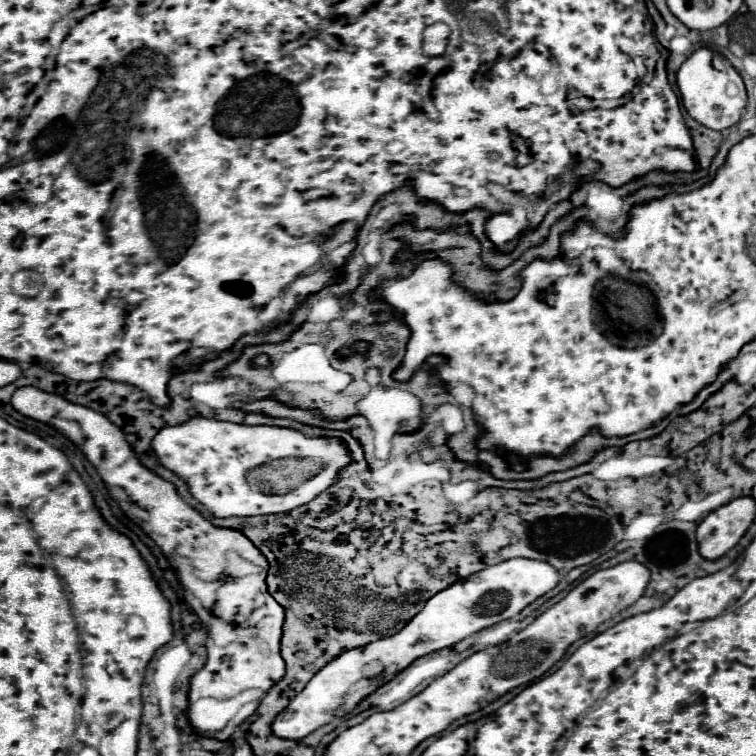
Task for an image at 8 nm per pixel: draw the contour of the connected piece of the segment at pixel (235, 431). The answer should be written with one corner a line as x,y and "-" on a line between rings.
192,418
178,426
164,426
152,440
152,448
160,464
182,476
192,496
218,518
278,514
304,506
330,488
338,480
338,474
352,462
352,452
342,438
308,438
294,428
246,426
208,418

